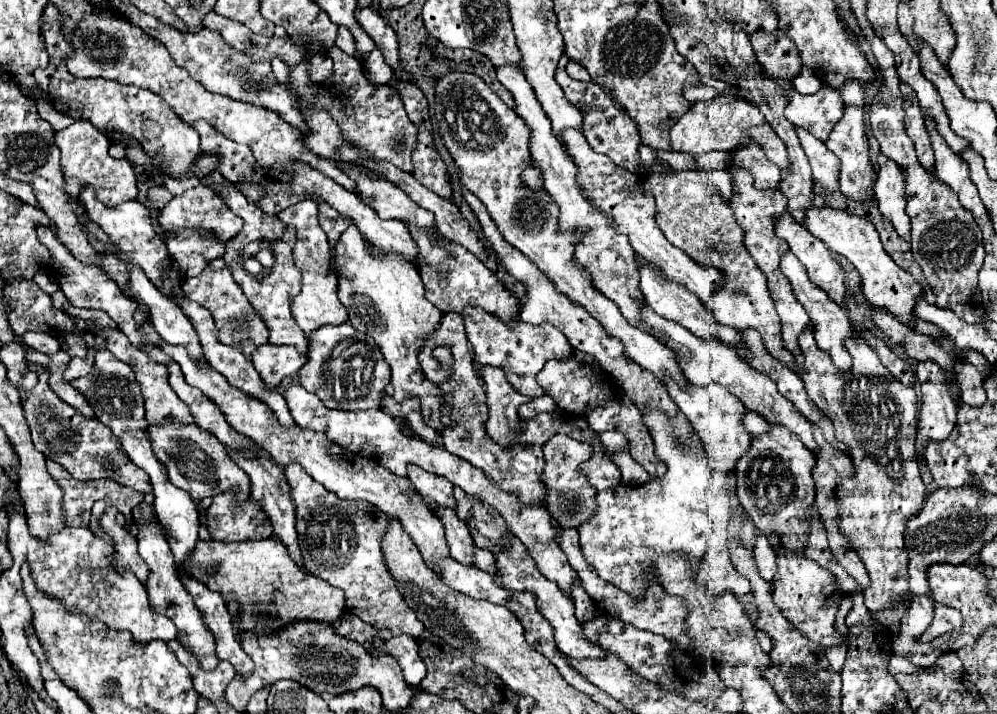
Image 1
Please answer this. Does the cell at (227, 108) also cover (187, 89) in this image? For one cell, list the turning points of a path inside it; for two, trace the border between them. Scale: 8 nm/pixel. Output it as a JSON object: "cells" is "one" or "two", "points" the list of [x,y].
{"cells":"one","points":[[216,102]]}

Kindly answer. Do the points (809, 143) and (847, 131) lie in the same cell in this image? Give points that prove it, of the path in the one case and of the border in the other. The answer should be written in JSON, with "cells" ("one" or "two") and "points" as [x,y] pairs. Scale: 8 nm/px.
{"cells":"two","points":[[826,143],[826,146],[840,159],[841,162],[841,172],[839,175],[839,191]]}

